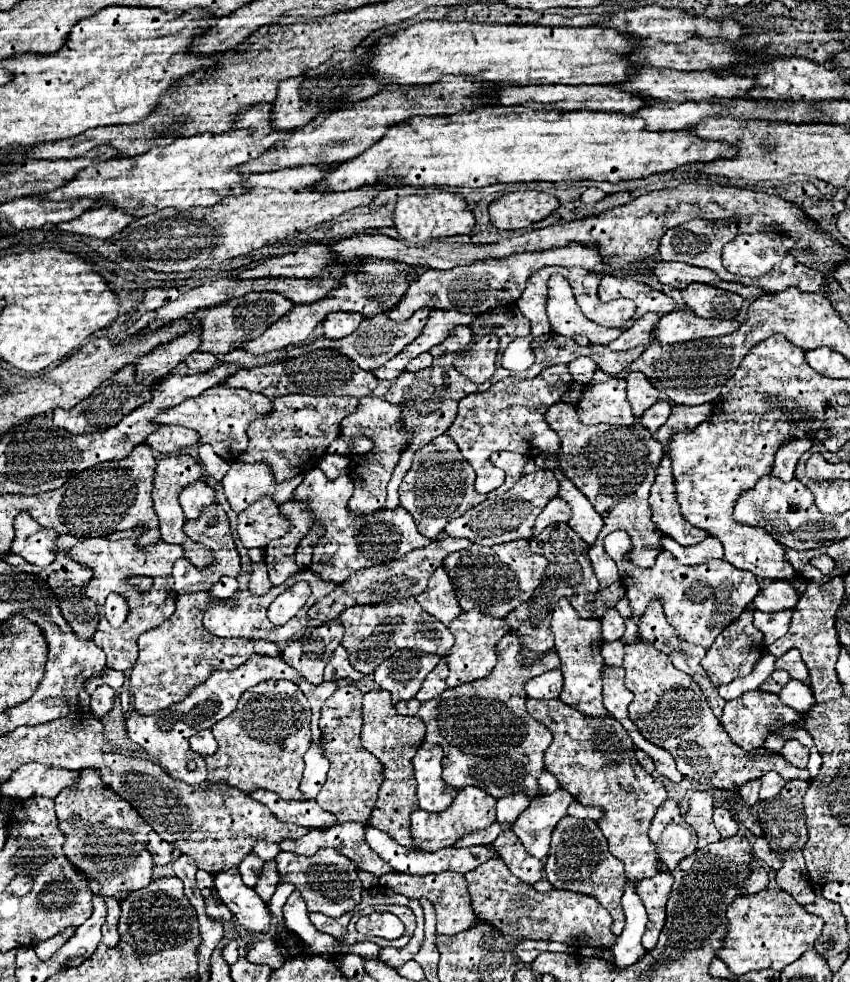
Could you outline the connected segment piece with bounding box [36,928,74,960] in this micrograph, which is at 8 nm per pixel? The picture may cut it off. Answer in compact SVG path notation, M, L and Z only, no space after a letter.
M68 928L68 930L64 930L64 932L56 934L56 938L48 938L48 940L44 940L44 942L40 942L40 944L36 946L38 958L40 958L40 960L48 960L72 934L74 934L74 930Z

